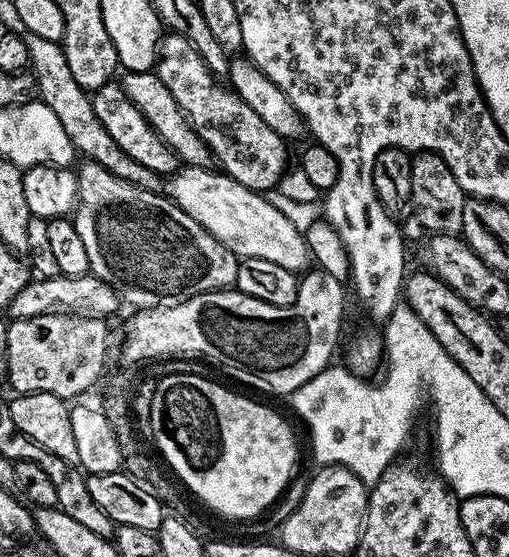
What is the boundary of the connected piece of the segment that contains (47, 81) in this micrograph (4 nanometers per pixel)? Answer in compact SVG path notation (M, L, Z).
M28 33L24 34L22 38L27 46L29 74L35 80L38 102L53 109L53 113L57 116L57 121L61 121L65 133L69 133L69 141L73 141L76 152L84 160L109 169L109 173L113 173L133 185L144 187L146 191L158 192L160 176L156 172L145 169L145 165L137 165L137 161L133 161L133 157L125 154L121 145L117 145L117 141L113 141L113 137L109 137L109 133L105 133L105 127L97 121L97 115L93 113L91 105L91 95L84 91L81 85L77 85L77 81L74 80L73 73L69 70L69 61L65 61L62 46L53 40L43 40L41 37Z

